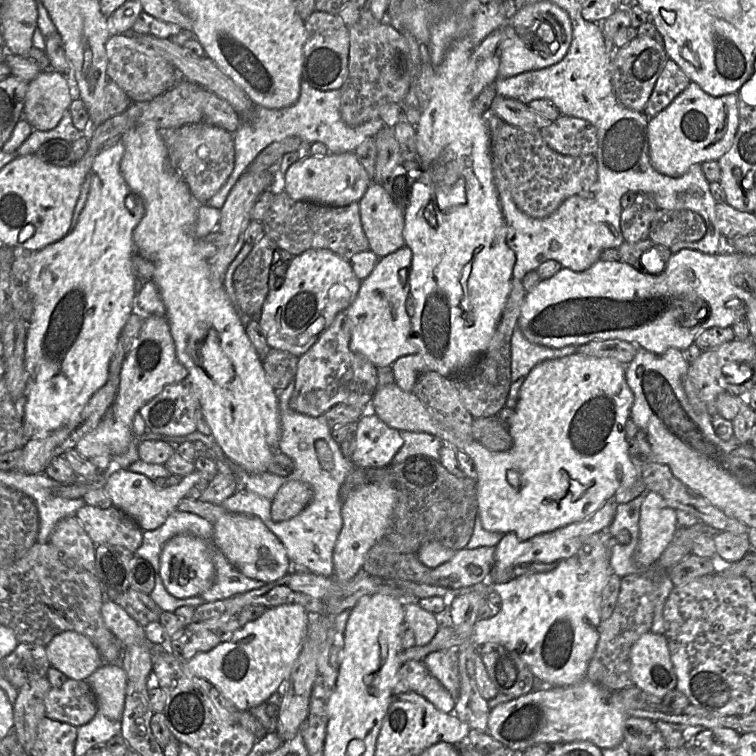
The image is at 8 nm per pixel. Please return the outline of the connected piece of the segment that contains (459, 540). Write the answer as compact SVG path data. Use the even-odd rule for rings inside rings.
M424 455L412 456L401 463L383 468L352 465L339 489L341 503L355 489L369 483L388 484L395 488L397 502L385 535L367 553L361 573L381 580L436 585L432 578L432 569L424 566L417 559L416 553L424 544L432 541L455 551L465 548L478 511L476 481L454 476L439 460Z

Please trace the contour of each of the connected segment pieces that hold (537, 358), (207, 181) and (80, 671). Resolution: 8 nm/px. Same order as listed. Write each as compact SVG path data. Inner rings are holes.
M516 326L511 338L511 381L516 382L526 376L540 362L574 354L579 346L550 348L530 342Z
M203 119L200 122L171 128L166 132L166 137L172 165L186 180L193 195L201 203L207 203L220 190L233 170L233 133Z
M75 631L62 632L45 646L50 666L67 678L84 681L102 666L102 657L93 643Z

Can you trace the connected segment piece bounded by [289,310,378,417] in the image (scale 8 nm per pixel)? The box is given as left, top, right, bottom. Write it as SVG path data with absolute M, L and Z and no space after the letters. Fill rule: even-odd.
M345 310L339 312L317 341L299 357L295 388L289 400L294 411L309 416L323 415L337 403L370 409L378 388L377 368L350 348L351 327Z

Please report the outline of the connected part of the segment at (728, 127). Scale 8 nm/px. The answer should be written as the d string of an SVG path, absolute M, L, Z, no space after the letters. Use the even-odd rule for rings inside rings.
M690 82L672 103L648 123L652 166L670 177L684 175L692 165L718 161L732 146L739 126L738 93L714 97Z

